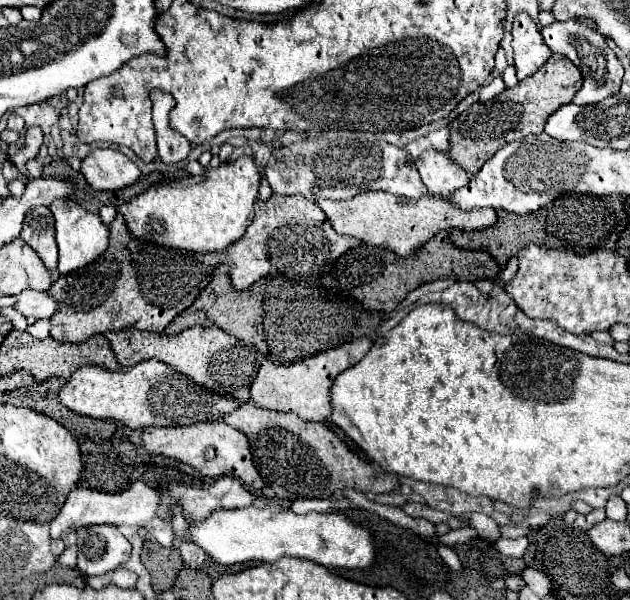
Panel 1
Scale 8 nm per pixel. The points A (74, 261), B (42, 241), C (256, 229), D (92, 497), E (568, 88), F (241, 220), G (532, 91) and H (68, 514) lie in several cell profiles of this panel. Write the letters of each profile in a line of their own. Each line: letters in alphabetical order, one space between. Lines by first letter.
A
B
C
D H
E G
F

